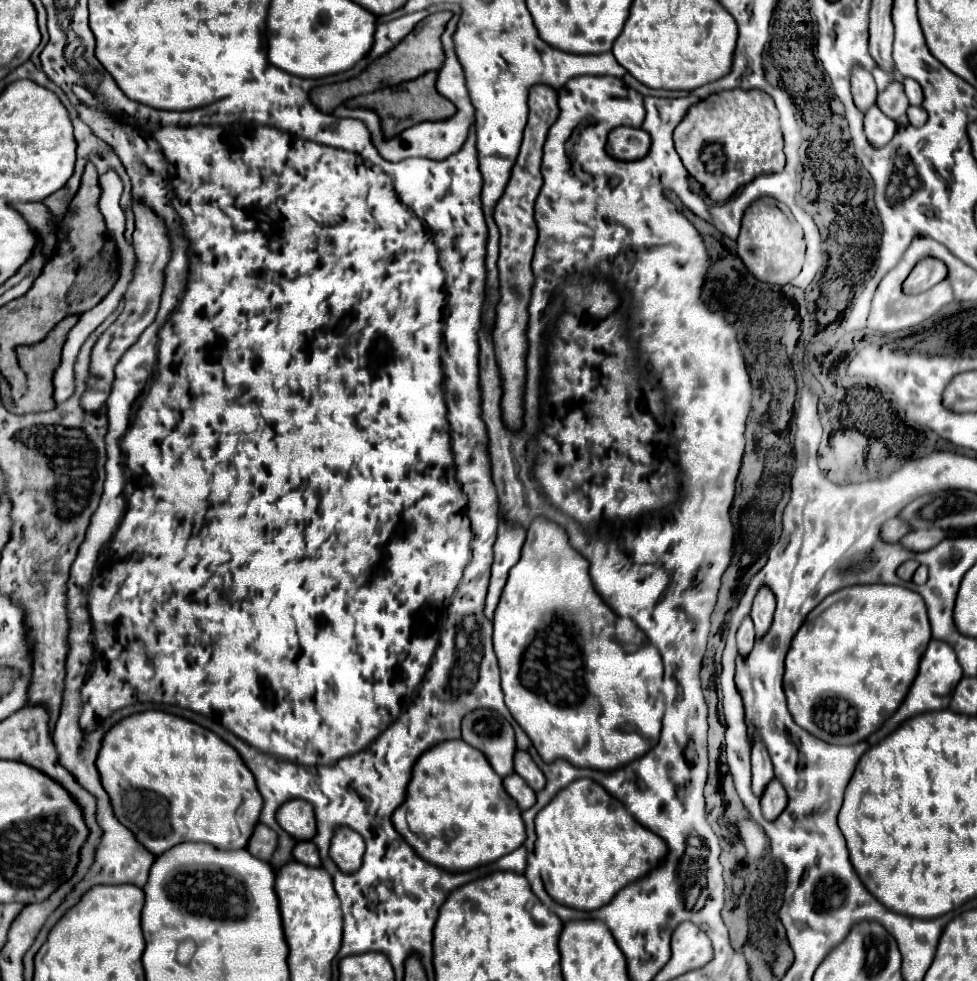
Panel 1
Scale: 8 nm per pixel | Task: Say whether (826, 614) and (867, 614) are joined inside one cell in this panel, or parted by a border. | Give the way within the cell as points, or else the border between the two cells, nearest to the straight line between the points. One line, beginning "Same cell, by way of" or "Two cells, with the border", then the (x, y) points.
Same cell, by way of (854, 633)

